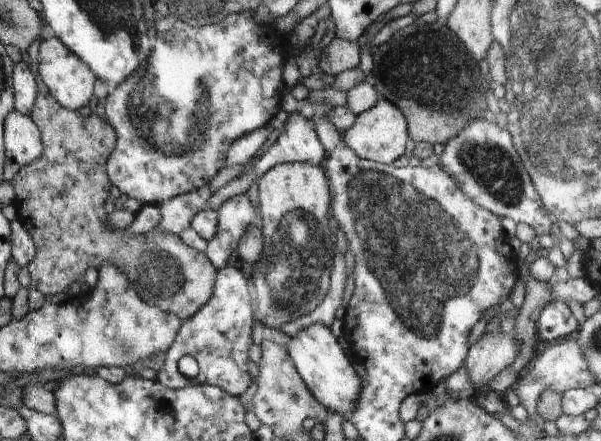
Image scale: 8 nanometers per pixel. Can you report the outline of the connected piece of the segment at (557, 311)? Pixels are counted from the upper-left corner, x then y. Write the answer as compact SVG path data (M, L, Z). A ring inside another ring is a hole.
M554 300L546 305L537 319L538 340L562 339L578 329L578 322L568 304L560 300Z

